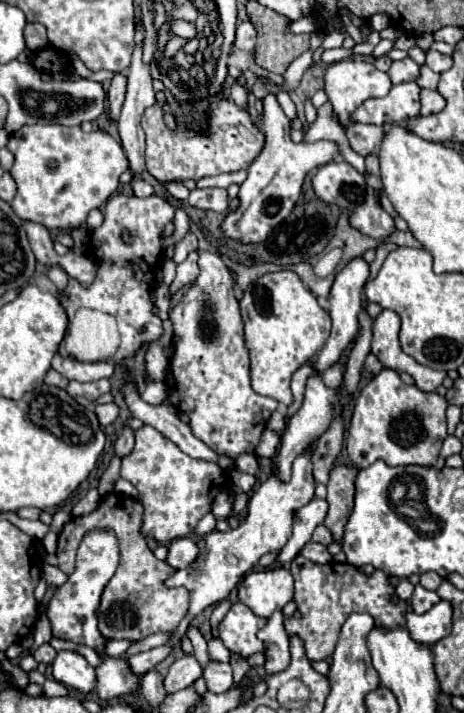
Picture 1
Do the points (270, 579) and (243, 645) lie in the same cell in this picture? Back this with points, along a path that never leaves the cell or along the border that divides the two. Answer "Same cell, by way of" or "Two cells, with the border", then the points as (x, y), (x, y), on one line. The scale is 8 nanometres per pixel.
Two cells, with the border (236, 600), (240, 600), (242, 603), (244, 603), (244, 605), (247, 605), (258, 617), (263, 617), (267, 620)

